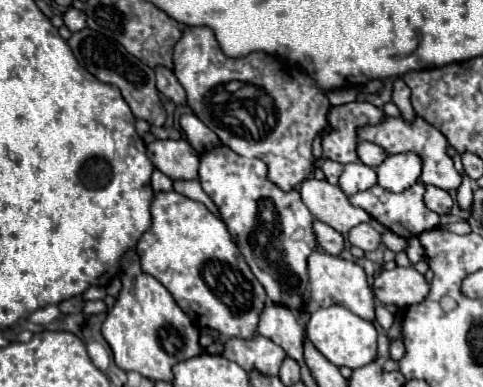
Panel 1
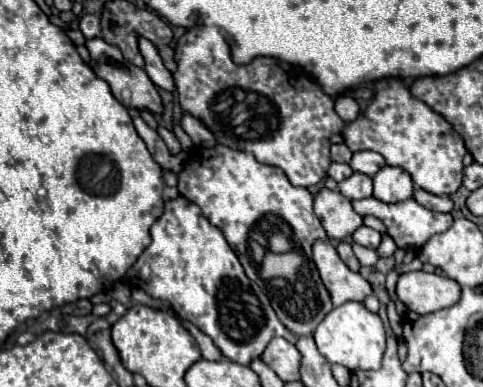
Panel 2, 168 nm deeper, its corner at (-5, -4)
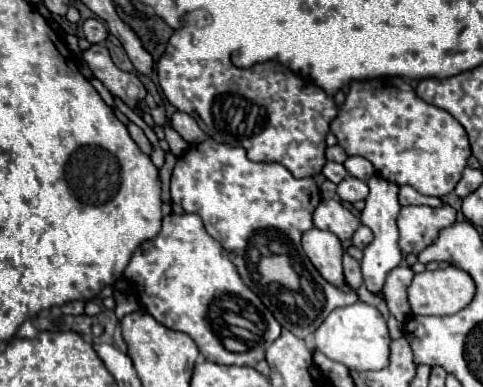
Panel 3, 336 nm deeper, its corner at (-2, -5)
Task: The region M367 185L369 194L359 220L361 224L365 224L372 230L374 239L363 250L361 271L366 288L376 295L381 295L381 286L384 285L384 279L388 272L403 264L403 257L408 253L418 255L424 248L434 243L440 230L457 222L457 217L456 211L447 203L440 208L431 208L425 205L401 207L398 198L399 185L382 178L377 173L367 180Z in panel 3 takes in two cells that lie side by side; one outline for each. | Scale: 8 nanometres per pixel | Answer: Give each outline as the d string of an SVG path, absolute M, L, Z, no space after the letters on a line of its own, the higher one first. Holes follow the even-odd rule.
M374 173L367 180L369 194L365 200L365 208L361 210L359 218L361 224L365 224L372 230L374 239L369 246L363 250L361 258L361 271L363 274L363 283L366 288L376 295L381 295L381 286L384 285L384 279L388 272L396 266L403 264L403 252L399 248L399 231L397 228L397 216L401 210L399 202L399 185L396 182L391 182L382 178L377 173Z
M445 204L440 208L425 205L401 207L397 216L399 248L403 255L418 255L434 243L440 230L457 222L456 211Z

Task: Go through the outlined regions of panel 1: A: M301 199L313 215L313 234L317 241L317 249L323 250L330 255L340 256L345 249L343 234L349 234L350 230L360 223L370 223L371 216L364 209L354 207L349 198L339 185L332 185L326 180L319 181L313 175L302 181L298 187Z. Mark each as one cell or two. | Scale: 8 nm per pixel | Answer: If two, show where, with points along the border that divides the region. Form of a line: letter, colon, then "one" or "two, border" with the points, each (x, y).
A: two, border (313, 218), (325, 222), (342, 234)

